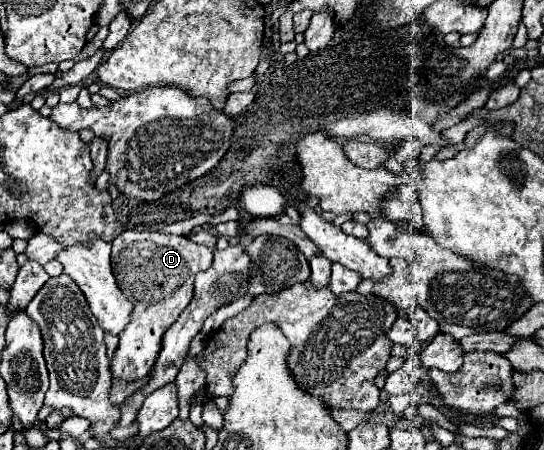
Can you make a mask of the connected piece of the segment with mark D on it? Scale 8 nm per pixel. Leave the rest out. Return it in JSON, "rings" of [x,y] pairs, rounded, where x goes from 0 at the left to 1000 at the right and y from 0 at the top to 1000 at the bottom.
{"rings":[[[287,511],[221,516],[206,538],[206,600],[217,636],[246,676],[243,716],[221,747],[206,800],[210,840],[254,844],[276,831],[301,738],[324,716],[357,658],[357,613],[386,596],[393,556],[357,542],[342,524],[305,524]]]}

